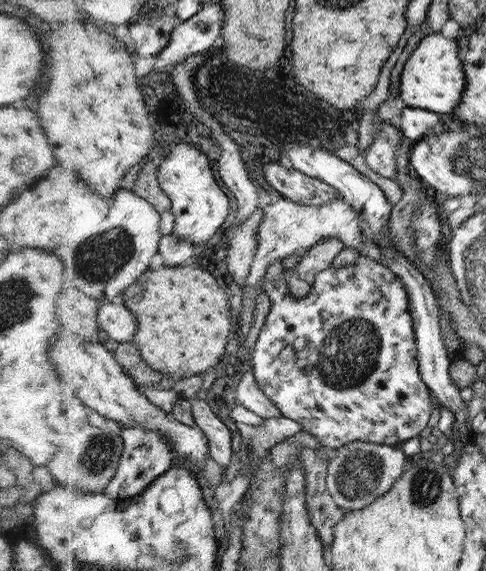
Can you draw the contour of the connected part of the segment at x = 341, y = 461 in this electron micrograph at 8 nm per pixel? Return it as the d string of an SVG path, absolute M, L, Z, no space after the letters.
M354 441L338 449L329 460L327 489L335 503L343 509L361 510L375 502L400 480L407 468L406 454L394 446Z

